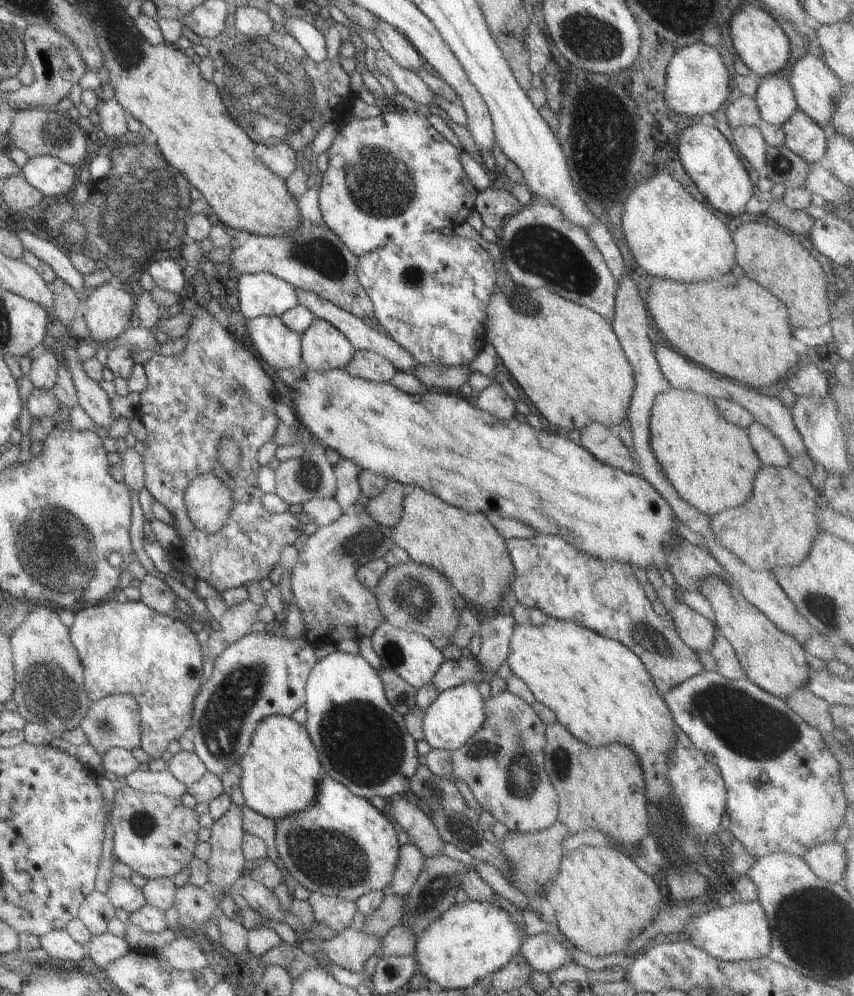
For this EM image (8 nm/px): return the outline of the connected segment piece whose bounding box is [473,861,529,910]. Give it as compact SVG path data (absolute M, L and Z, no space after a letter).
M475 861L473 869L477 876L490 889L493 889L497 895L501 898L507 899L517 909L529 910L528 900L517 889L514 889L502 876L502 874L495 868L486 862Z

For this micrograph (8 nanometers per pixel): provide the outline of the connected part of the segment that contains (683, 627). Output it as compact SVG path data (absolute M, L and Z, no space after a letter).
M678 601L673 607L671 617L673 618L673 624L675 624L677 636L685 646L696 653L709 650L716 628L708 618L690 609L681 601Z

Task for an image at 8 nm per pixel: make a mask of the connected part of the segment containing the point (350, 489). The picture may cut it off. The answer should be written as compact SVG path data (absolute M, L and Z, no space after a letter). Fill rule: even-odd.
M342 458L339 463L333 466L335 490L333 490L331 500L339 506L342 513L350 511L360 494L359 486L357 486L357 474L361 470L359 466L355 466L353 462L349 462L345 458Z

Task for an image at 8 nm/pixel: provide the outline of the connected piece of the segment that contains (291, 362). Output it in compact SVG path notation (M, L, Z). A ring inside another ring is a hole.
M266 315L245 318L247 340L257 358L272 368L293 369L302 366L300 334L287 330L277 317Z

